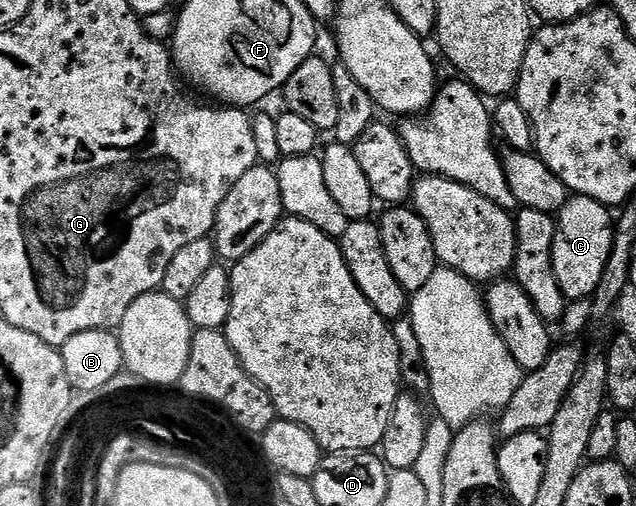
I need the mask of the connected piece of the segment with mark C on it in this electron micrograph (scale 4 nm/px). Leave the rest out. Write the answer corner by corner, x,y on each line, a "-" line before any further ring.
570,195
561,211
556,213
557,233
553,243
553,269
555,278
563,290
566,301
588,300
599,286
599,278
603,278
603,270
607,266
607,258
613,249
614,217
609,217
610,209
606,205
595,202
586,196

